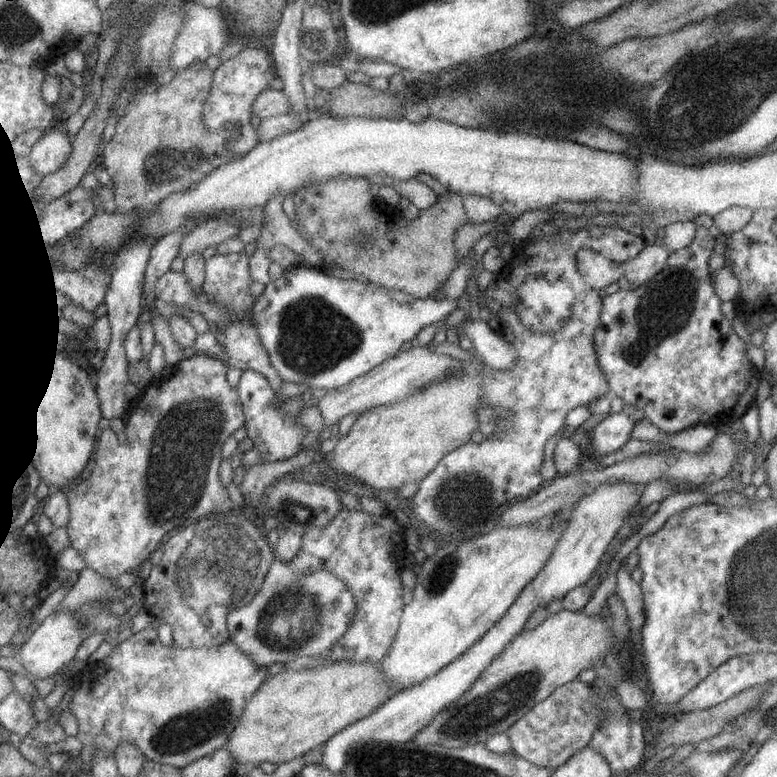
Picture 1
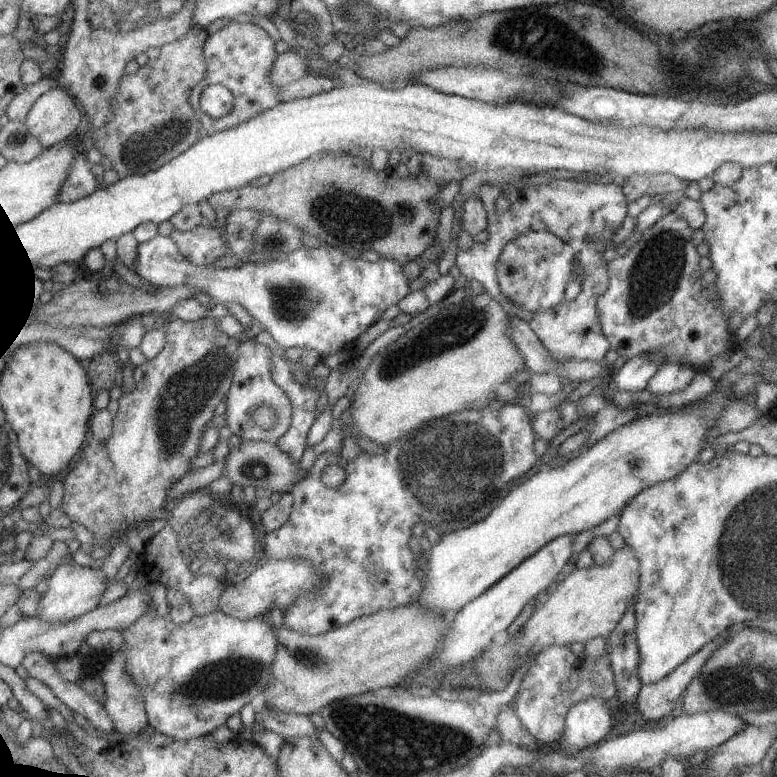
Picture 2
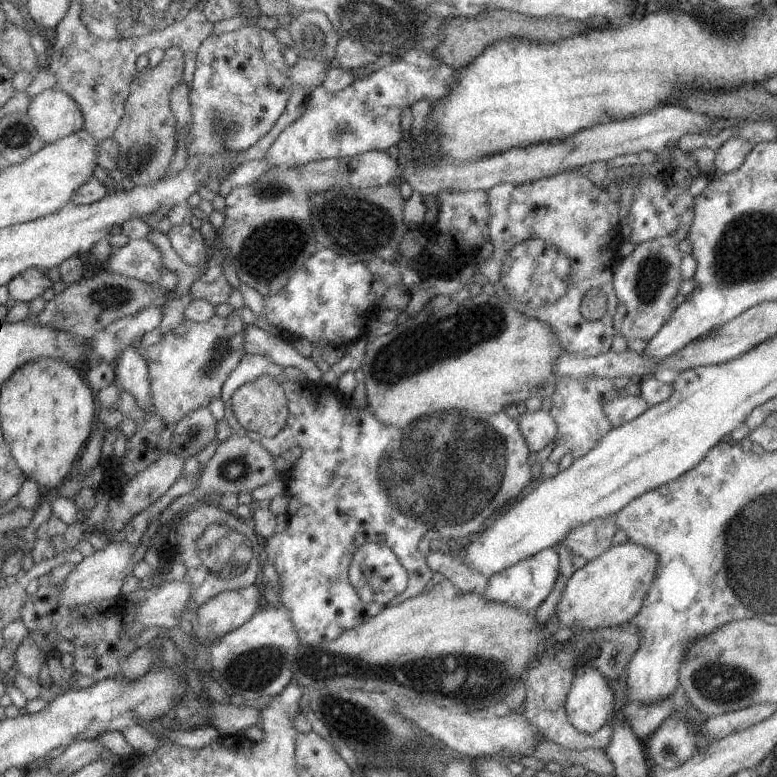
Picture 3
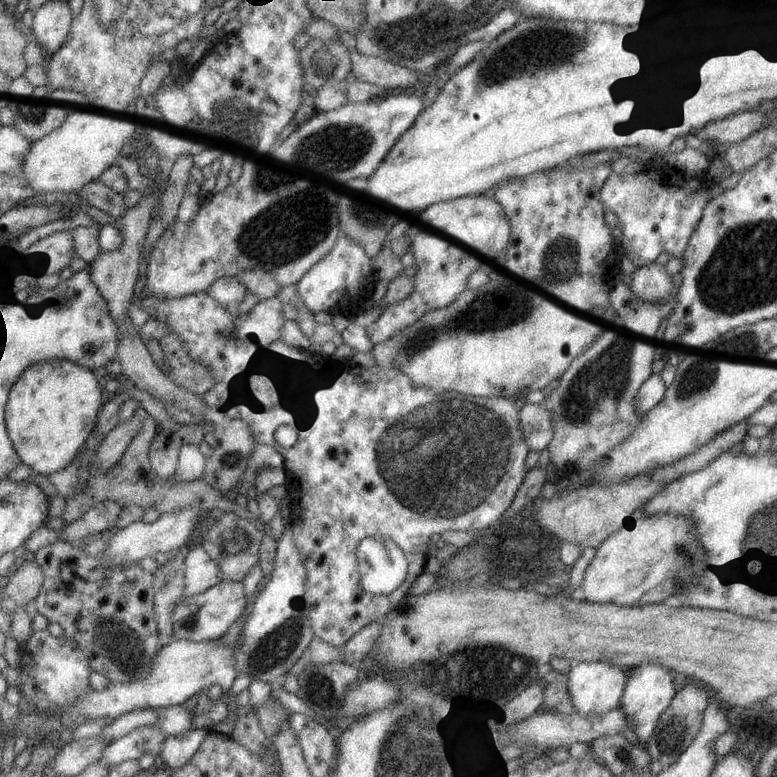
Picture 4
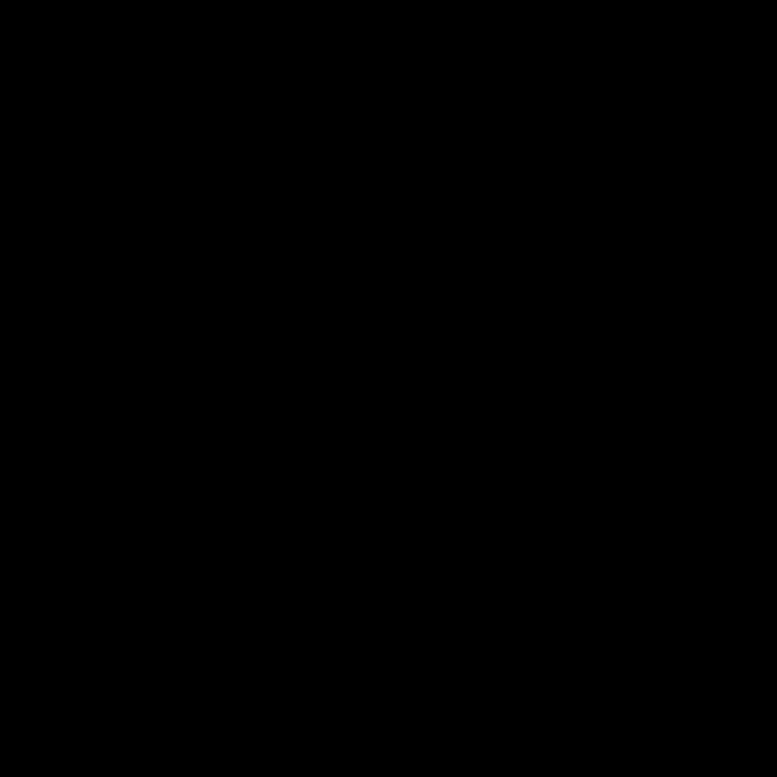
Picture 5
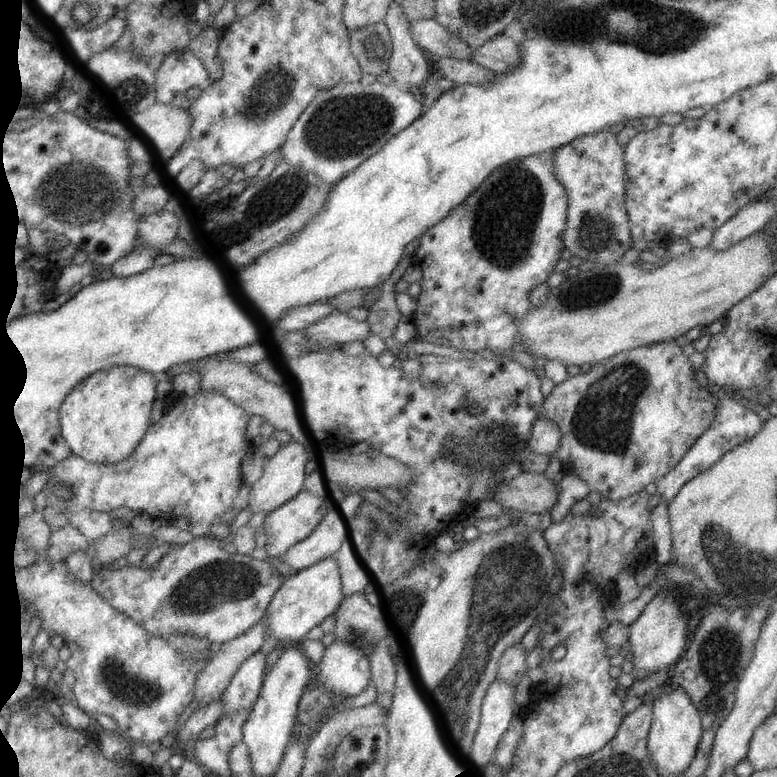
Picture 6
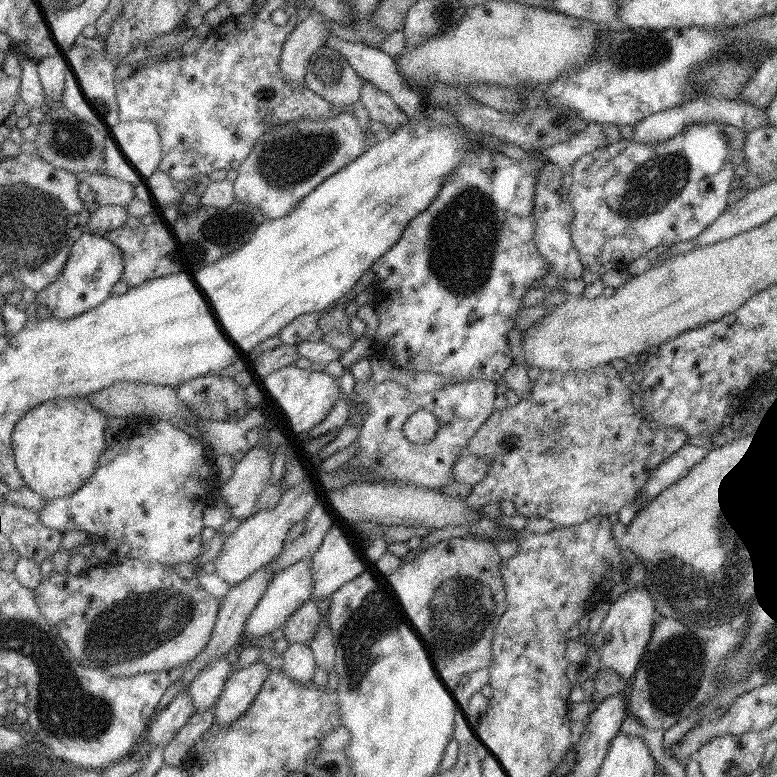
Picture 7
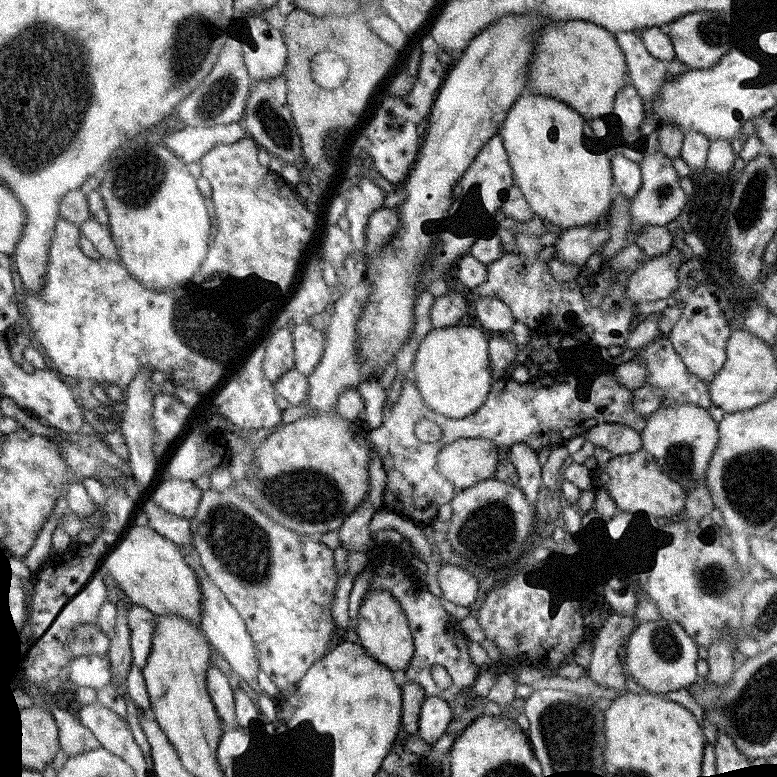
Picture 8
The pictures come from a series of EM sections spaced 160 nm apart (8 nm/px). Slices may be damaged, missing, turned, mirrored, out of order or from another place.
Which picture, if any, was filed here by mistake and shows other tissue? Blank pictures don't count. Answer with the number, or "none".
8

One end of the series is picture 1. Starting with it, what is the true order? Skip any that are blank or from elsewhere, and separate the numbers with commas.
1, 2, 3, 4, 6, 7

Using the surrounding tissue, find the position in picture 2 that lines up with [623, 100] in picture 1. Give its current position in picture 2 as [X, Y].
[613, 64]

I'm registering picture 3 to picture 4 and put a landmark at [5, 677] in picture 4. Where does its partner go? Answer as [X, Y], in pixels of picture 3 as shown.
[5, 690]

